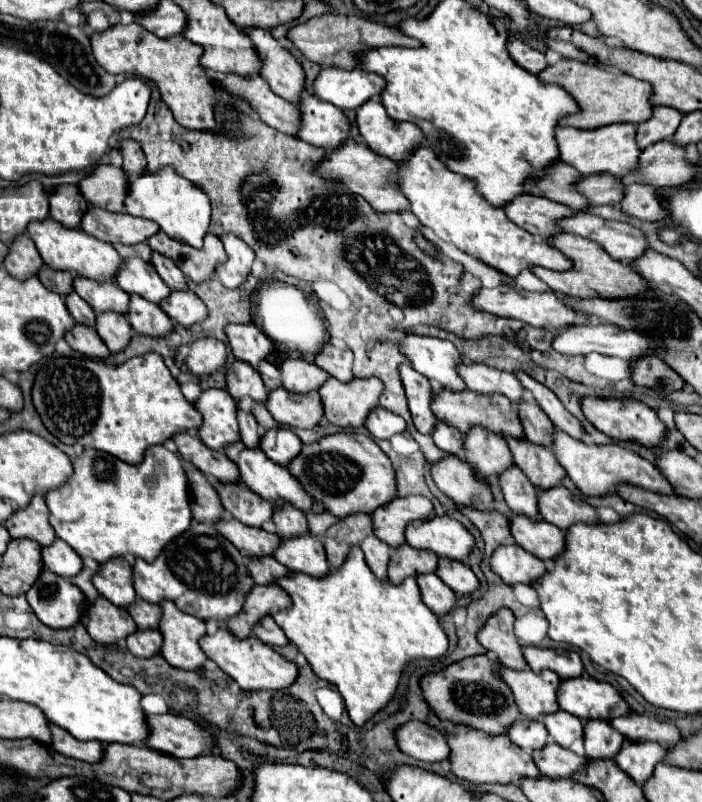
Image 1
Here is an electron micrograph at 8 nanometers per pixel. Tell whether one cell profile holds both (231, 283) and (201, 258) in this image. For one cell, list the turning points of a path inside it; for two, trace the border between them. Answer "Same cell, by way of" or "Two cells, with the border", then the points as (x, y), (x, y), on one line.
Two cells, with the border (214, 277), (216, 265), (219, 265), (220, 263), (225, 263), (227, 261), (227, 255), (222, 240), (219, 238), (219, 236)

